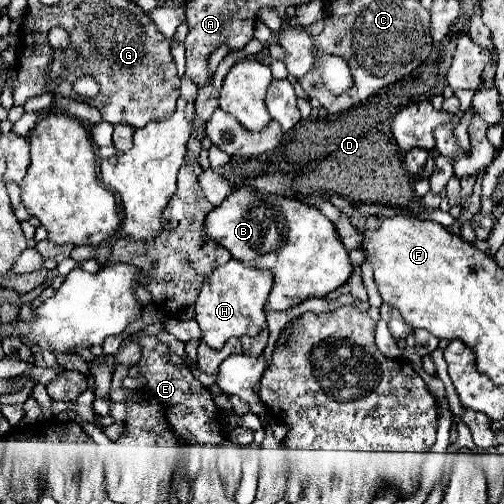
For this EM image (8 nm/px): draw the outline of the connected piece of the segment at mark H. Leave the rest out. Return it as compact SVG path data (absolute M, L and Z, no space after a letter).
M231 258L227 264L215 268L215 272L203 284L195 302L195 320L203 332L203 342L215 350L237 336L257 336L267 328L263 306L273 286L273 274L269 270L249 268L243 262Z

